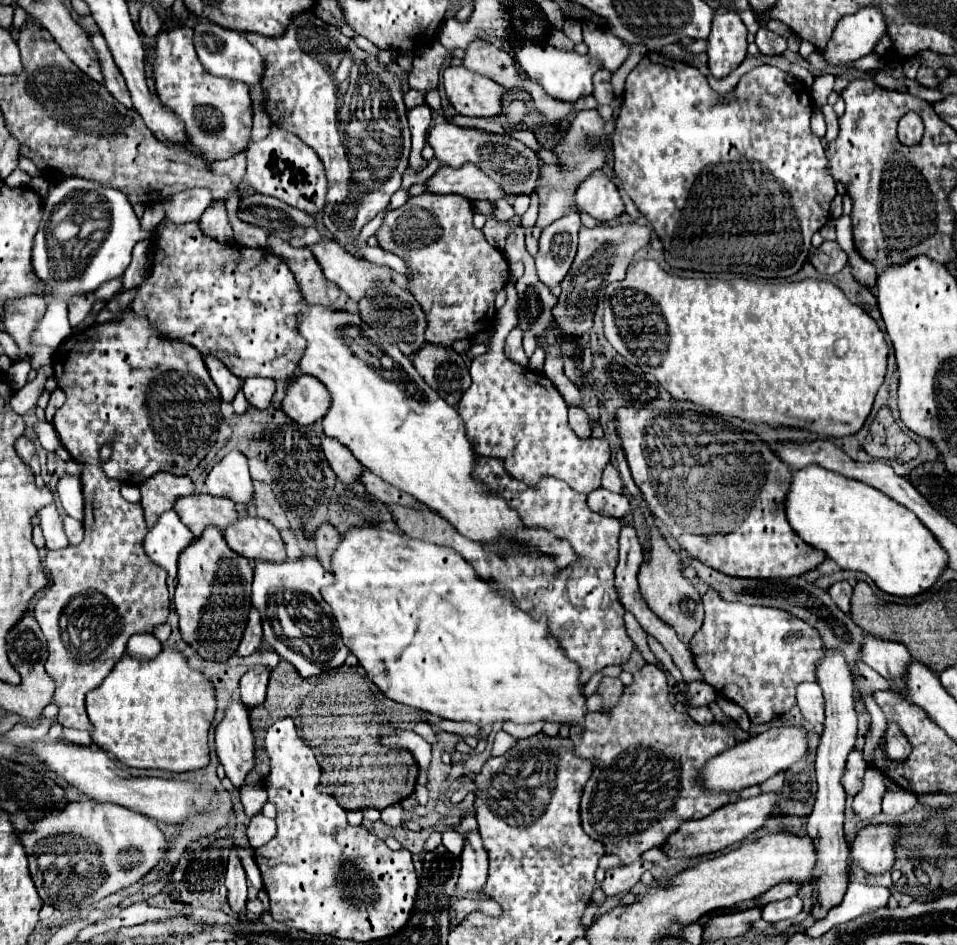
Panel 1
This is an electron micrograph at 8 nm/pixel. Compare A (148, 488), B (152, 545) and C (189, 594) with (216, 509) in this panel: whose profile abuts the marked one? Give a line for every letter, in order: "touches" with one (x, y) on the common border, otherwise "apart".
A: touches (180, 497)
B: touches (184, 523)
C: touches (209, 526)

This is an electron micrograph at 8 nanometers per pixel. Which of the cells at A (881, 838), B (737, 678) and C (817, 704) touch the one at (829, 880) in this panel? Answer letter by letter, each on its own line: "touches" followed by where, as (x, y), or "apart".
A: touches (848, 854)
B: touches (815, 662)
C: touches (824, 702)

